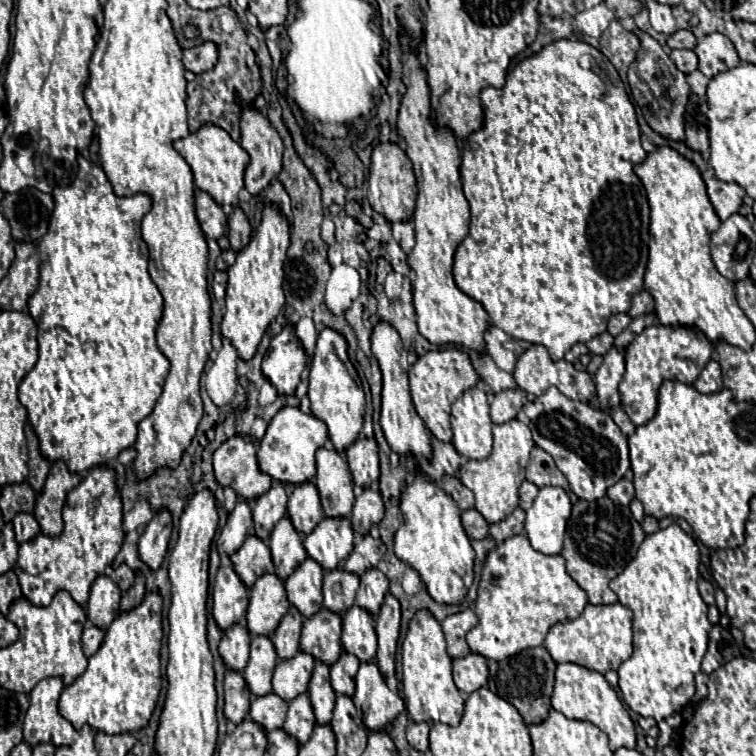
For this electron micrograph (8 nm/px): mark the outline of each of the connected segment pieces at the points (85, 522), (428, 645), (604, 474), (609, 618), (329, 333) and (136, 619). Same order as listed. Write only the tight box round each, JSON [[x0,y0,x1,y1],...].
[[14,465,124,607],[402,609,464,725],[518,387,630,501],[544,603,632,673],[308,329,364,453],[60,591,162,735]]

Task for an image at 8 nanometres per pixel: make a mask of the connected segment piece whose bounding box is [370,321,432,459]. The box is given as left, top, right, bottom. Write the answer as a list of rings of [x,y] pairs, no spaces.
[[[378,321],[374,325],[372,337],[372,355],[376,357],[380,371],[382,371],[382,413],[380,413],[380,425],[382,431],[386,435],[386,441],[390,443],[392,451],[396,451],[398,455],[414,455],[414,457],[424,457],[430,459],[432,455],[432,447],[430,447],[430,437],[426,433],[424,421],[418,417],[412,397],[410,397],[410,387],[408,387],[408,355],[406,349],[400,341],[400,335],[396,333],[396,329],[386,323],[386,321]]]

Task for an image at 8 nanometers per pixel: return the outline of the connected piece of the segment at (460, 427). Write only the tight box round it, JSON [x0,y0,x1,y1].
[452,389,492,459]

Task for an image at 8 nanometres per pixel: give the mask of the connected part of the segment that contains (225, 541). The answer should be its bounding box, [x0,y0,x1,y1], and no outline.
[216,501,252,555]

